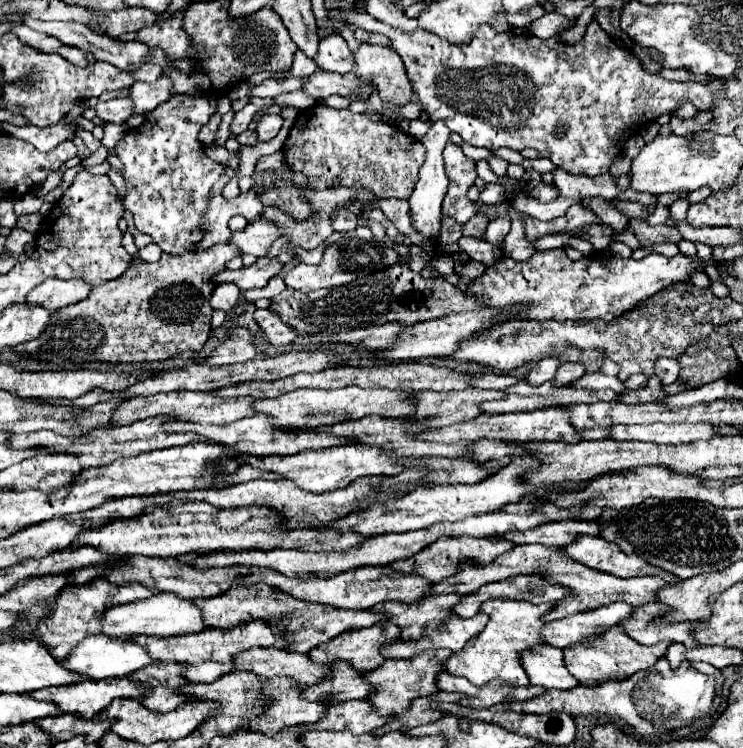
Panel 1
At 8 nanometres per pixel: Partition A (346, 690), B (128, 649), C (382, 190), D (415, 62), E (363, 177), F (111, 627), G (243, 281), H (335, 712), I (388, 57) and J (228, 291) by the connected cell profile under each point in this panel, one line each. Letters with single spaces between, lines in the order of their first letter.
A
B
C E
D
F
G
H
I
J

